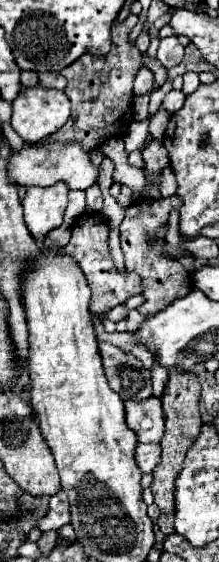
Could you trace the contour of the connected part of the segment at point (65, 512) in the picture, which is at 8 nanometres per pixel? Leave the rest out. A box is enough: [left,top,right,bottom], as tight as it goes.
[40,491,70,531]

